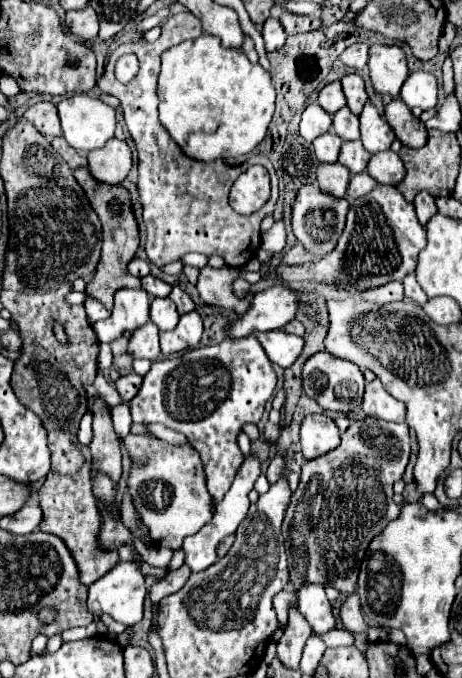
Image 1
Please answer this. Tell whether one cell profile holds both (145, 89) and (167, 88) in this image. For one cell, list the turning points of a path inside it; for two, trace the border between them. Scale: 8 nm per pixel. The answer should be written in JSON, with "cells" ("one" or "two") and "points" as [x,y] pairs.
{"cells":"two","points":[[170,49],[166,50],[162,54],[161,72],[157,83],[157,95],[159,98],[159,119],[160,122],[166,128]]}

